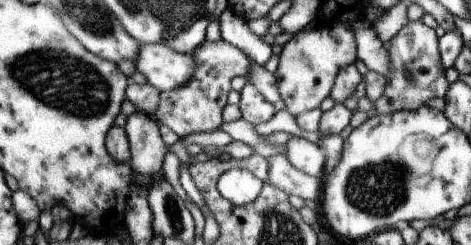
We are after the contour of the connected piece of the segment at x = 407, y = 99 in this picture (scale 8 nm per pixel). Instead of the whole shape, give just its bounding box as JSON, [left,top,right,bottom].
[373,21,449,115]

